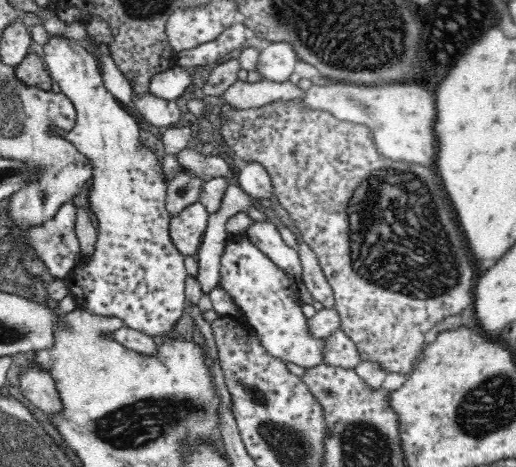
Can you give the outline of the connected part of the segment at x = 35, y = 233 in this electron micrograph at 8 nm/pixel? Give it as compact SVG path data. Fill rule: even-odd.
M73 201L65 202L48 223L21 232L20 244L33 248L54 278L64 279L72 274L76 263L81 260L81 249L76 235L77 208Z

